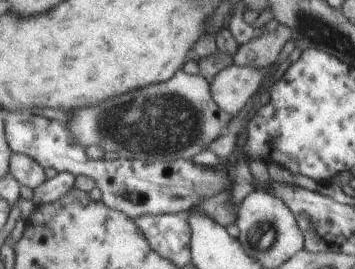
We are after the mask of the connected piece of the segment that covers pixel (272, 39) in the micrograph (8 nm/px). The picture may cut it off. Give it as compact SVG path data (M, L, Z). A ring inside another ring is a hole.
M279 25L271 34L263 35L260 39L253 39L251 45L242 45L233 56L232 63L239 66L253 67L253 69L266 69L273 65L287 41L292 38L291 29L287 25Z

